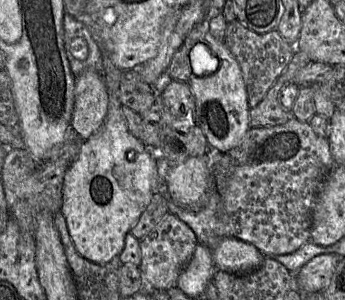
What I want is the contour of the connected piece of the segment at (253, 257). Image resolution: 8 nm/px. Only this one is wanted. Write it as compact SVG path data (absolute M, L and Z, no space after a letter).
M230 236L212 250L216 270L244 274L258 268L266 258L253 244Z

